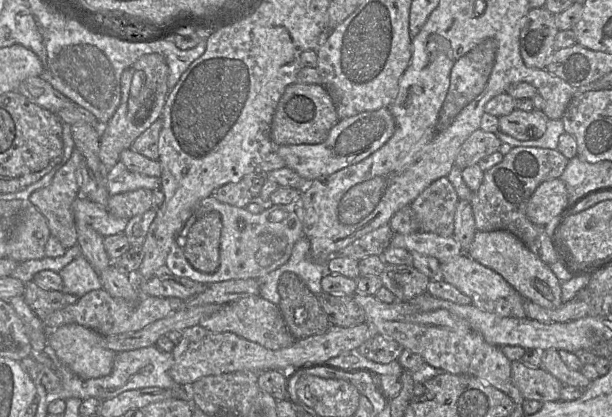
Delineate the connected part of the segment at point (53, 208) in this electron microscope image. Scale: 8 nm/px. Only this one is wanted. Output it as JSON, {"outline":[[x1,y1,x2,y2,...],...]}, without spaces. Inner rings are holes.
{"outline":[[75,148,70,159,56,172,51,183,31,194,28,202,45,217,52,236,69,249,77,244,77,229,72,204,79,197,79,166,81,154]]}

